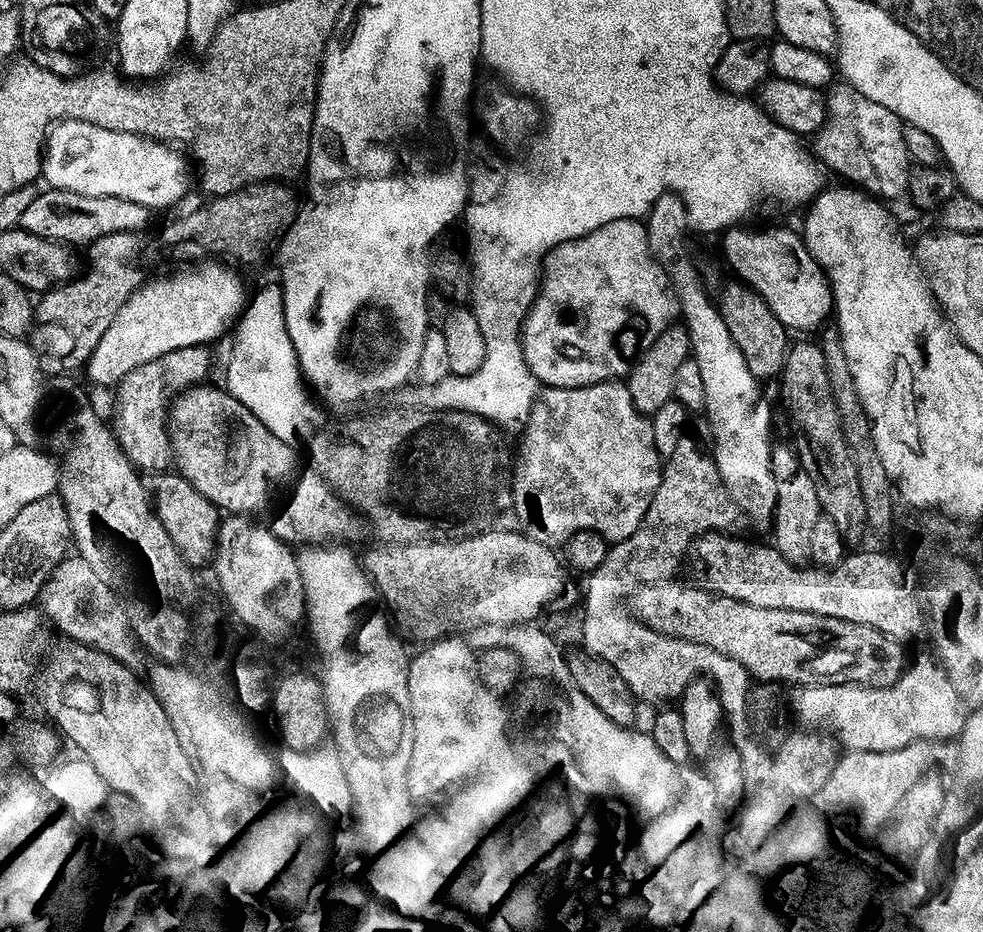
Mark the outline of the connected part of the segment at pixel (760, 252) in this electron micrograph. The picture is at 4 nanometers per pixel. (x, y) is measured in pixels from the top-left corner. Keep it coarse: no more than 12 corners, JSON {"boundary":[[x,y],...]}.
{"boundary":[[733,226],[723,259],[789,330],[832,286],[799,231]]}

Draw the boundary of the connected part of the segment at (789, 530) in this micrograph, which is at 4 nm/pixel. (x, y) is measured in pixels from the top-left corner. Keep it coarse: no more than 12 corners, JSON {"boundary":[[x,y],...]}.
{"boundary":[[772,445],[771,543],[803,565],[822,515],[796,452]]}

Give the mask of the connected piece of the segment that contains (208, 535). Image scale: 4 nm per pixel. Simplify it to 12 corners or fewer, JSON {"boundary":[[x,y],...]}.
{"boundary":[[172,470],[142,477],[189,567],[215,553],[220,512]]}

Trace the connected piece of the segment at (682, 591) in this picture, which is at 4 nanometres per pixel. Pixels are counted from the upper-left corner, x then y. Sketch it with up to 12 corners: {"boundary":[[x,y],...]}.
{"boundary":[[669,578],[632,615],[725,652],[757,681],[893,684],[874,626],[750,606]]}

